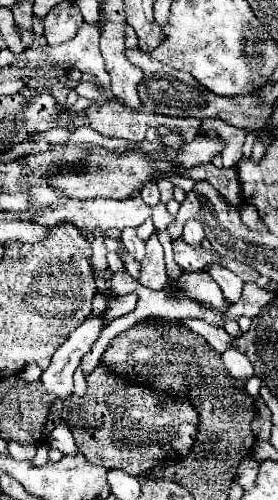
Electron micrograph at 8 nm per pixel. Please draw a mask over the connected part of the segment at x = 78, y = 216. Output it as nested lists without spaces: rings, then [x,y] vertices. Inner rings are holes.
[[[140,197],[134,199],[124,199],[124,201],[116,201],[116,199],[68,199],[68,201],[58,201],[52,207],[46,207],[34,221],[42,223],[42,225],[54,225],[58,221],[68,221],[72,225],[76,225],[82,231],[108,231],[108,229],[124,229],[124,227],[138,227],[142,225],[146,219],[152,219],[158,231],[168,229],[168,225],[172,225],[174,215],[168,213],[166,205],[160,201],[158,205],[146,205]]]

